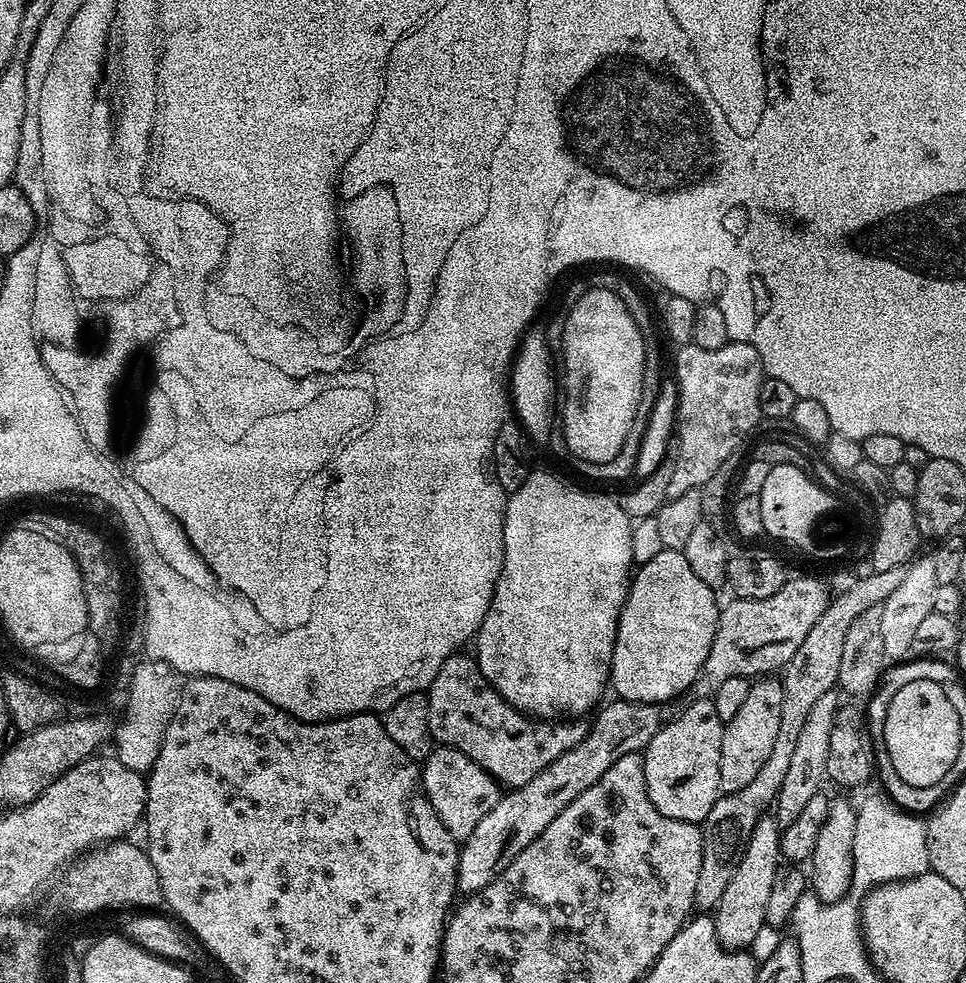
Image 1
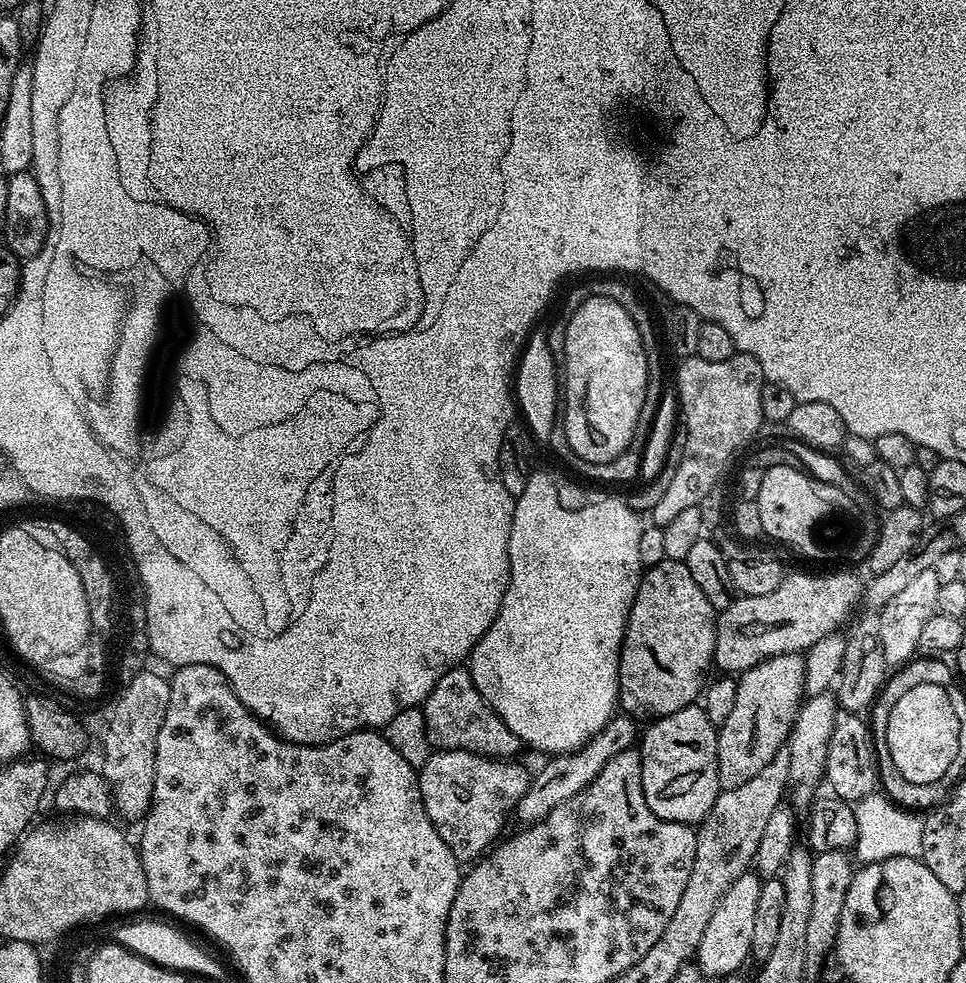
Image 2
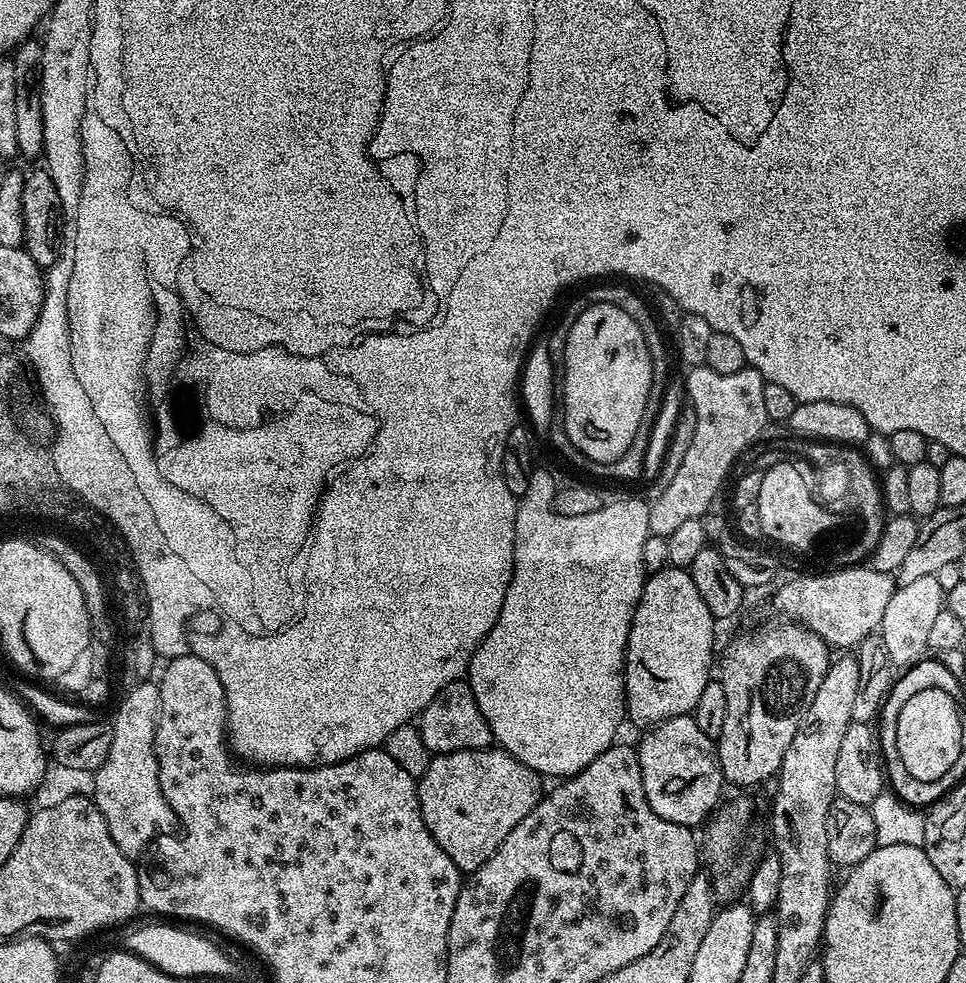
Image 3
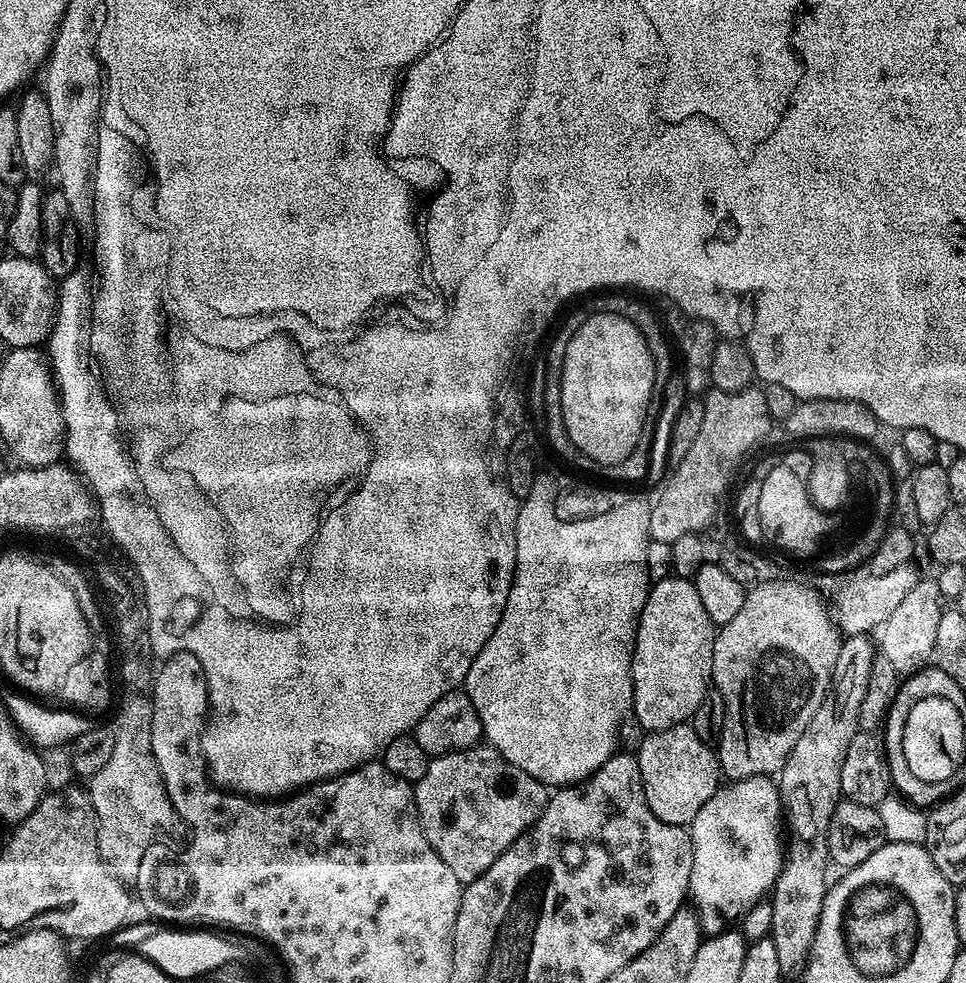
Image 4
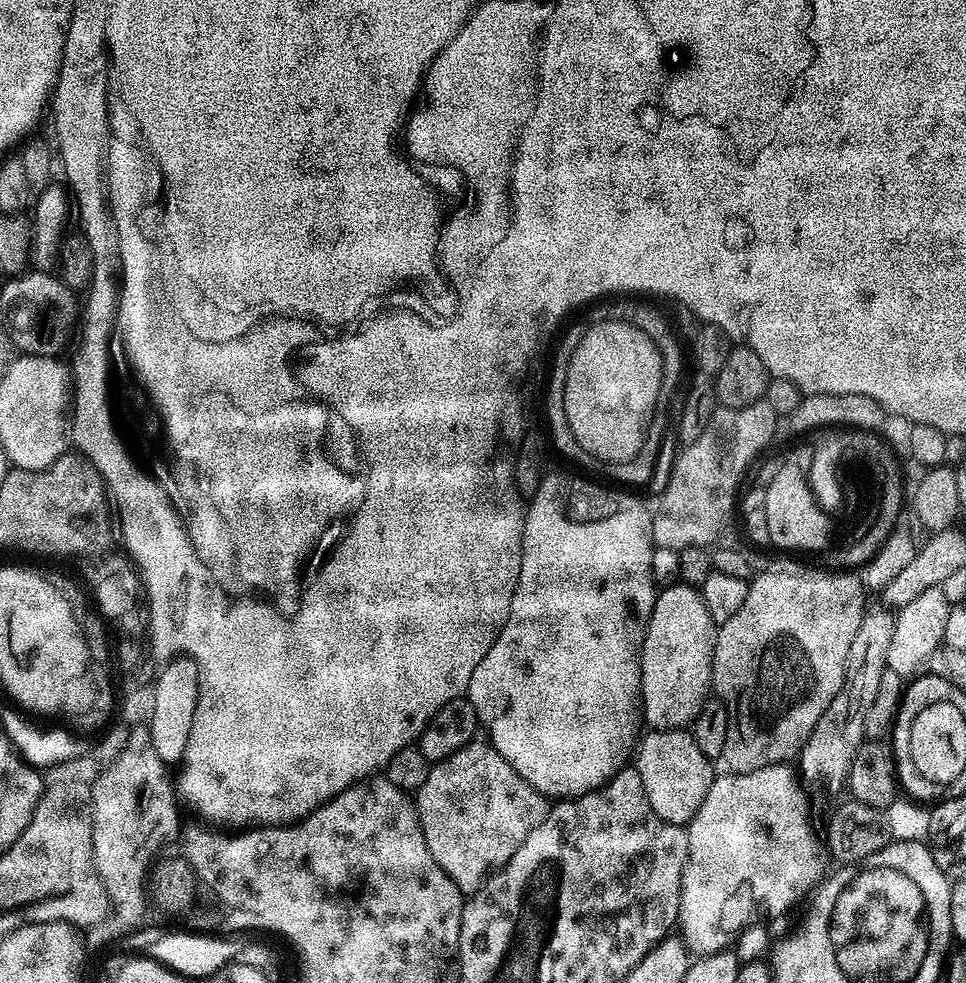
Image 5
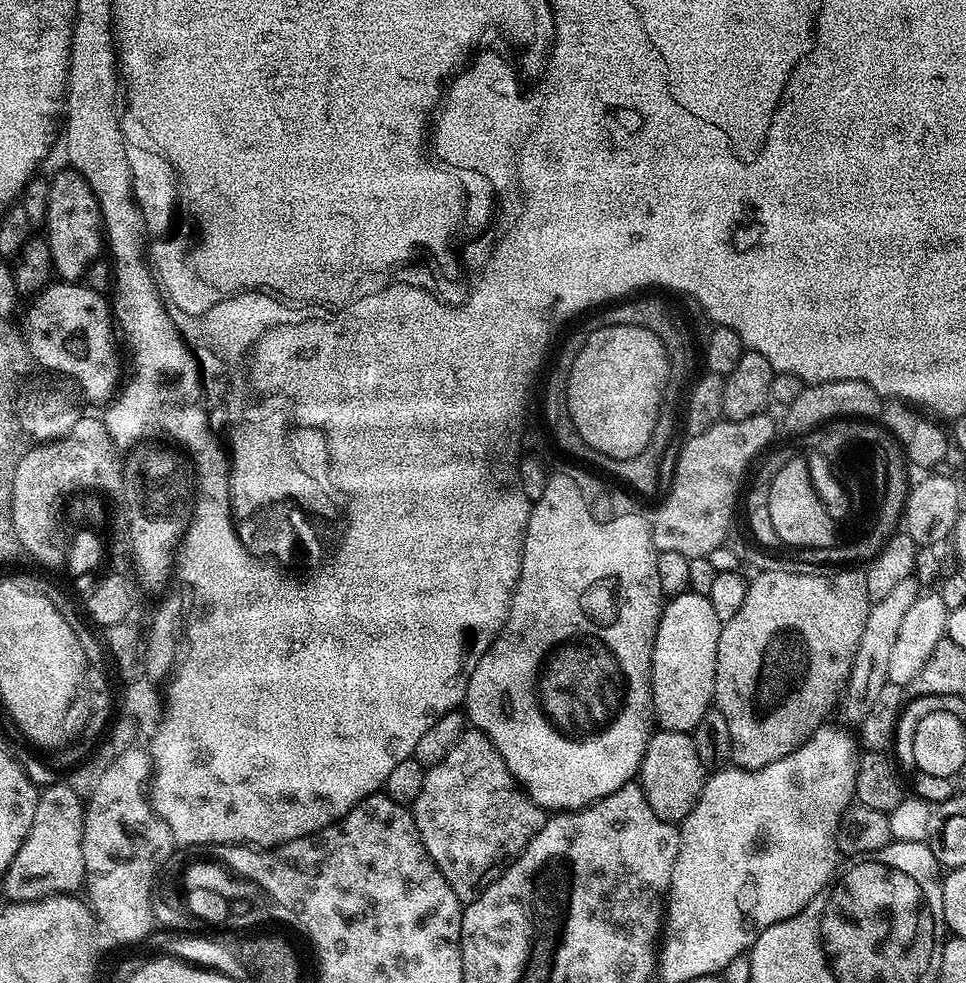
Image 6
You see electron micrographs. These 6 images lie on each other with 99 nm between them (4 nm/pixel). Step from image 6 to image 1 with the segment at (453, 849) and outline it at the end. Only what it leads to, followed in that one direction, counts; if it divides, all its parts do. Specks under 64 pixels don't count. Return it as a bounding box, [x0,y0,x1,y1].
[422,747,502,842]

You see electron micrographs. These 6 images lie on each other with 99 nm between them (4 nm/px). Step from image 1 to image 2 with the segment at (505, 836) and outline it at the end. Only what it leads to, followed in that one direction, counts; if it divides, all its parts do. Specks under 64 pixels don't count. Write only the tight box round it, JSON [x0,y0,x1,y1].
[514,714,638,822]

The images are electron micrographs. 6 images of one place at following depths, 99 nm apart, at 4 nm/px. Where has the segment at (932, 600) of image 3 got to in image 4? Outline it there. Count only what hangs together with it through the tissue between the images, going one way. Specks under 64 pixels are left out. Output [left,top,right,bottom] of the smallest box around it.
[878,579,946,674]

